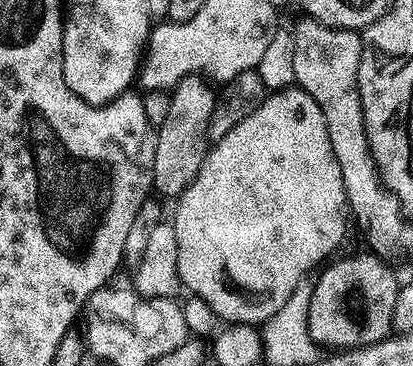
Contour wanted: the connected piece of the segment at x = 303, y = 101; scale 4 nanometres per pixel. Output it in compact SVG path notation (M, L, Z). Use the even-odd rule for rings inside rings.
M299 88L270 93L263 100L263 104L259 104L259 108L251 112L251 116L239 120L239 124L235 124L235 128L227 132L227 136L216 139L210 145L209 153L205 155L195 180L191 180L189 187L176 199L175 205L177 207L173 210L171 221L175 232L175 244L179 248L179 276L182 287L186 291L189 290L188 293L192 297L207 300L215 316L219 316L225 324L257 326L271 316L275 316L275 312L279 312L279 308L283 308L283 304L291 300L291 292L295 292L298 284L306 279L305 274L313 269L316 271L330 257L328 254L345 238L347 203L343 176L339 168L339 160L335 160L331 152L331 136L327 136L327 124L323 120L323 112L319 112L319 104L315 104L315 100L311 100L311 96L307 96L307 92Z

